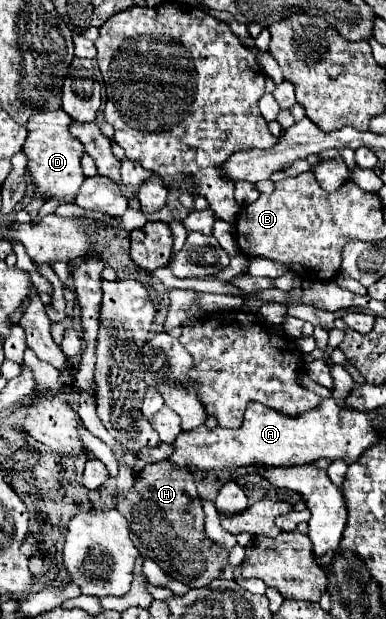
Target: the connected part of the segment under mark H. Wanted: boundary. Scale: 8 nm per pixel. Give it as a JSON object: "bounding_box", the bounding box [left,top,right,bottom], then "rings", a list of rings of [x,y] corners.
{"bounding_box":[113,460,233,588],"rings":[[[167,460],[147,464],[131,490],[115,494],[113,500],[115,508],[127,518],[131,540],[141,556],[157,562],[175,580],[187,582],[191,588],[201,588],[215,578],[233,578],[233,566],[227,562],[225,550],[201,534],[205,516],[189,470],[177,470]]]}

